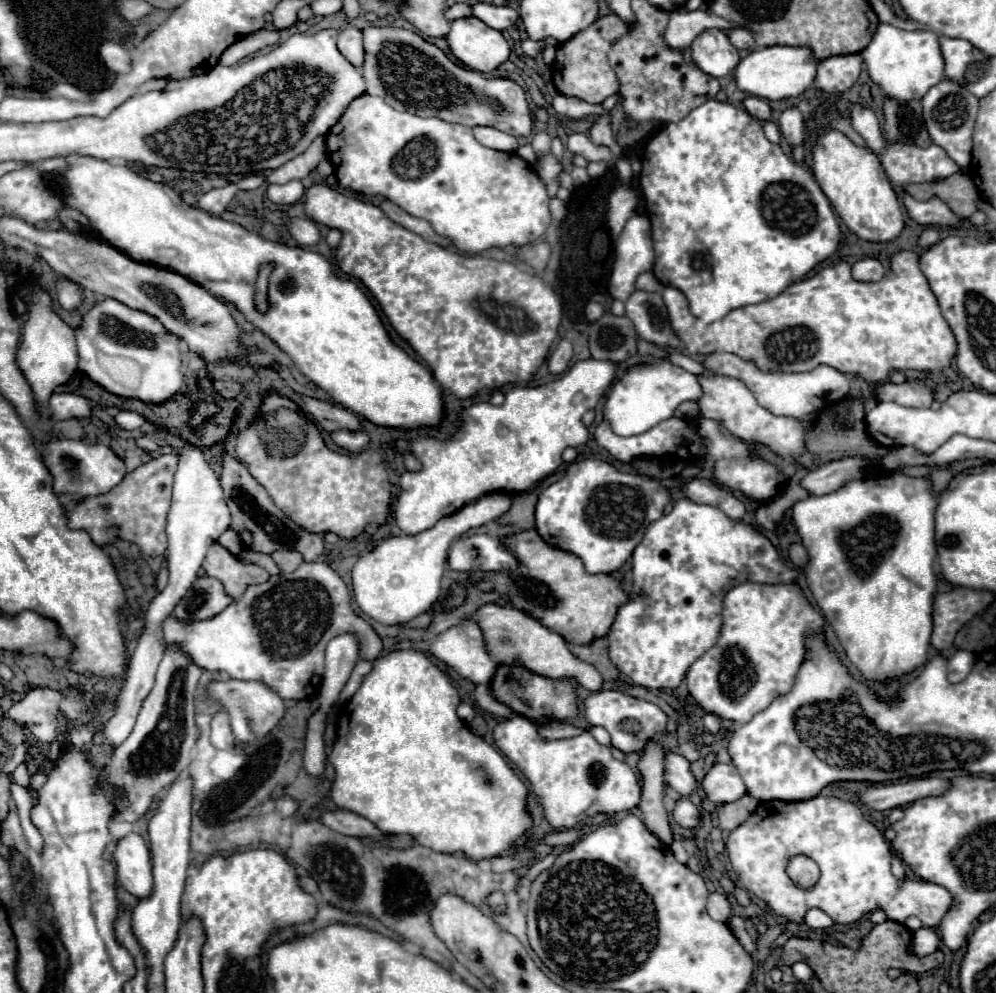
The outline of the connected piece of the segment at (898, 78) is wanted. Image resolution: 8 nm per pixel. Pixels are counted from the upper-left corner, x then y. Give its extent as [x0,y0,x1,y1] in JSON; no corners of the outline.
[860,24,944,100]

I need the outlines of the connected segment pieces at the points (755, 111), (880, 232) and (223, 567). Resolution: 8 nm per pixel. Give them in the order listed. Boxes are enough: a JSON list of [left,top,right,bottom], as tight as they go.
[[742,96,770,120],[812,130,904,242],[202,542,266,600]]

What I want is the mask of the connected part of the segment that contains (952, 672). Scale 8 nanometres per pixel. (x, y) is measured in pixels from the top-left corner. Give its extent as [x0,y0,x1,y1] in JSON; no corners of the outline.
[948,650,976,682]

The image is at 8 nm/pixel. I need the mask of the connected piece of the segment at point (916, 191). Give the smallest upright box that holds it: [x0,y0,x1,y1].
[906,174,980,218]

